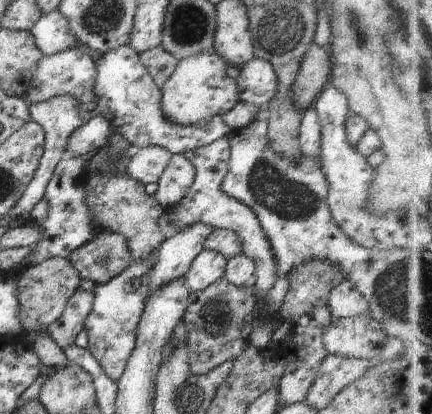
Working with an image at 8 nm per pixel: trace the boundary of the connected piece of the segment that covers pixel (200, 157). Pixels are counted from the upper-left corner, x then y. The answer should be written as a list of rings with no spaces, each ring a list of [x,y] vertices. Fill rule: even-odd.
[[[220,138],[207,146],[188,150],[184,155],[187,160],[195,167],[194,182],[189,188],[187,196],[177,202],[175,206],[170,208],[169,222],[173,228],[181,230],[187,226],[193,226],[199,222],[211,226],[213,229],[229,228],[237,234],[242,246],[242,254],[255,264],[255,294],[259,299],[257,302],[258,309],[263,307],[263,302],[267,298],[267,292],[275,286],[277,280],[277,266],[275,264],[275,254],[271,250],[271,244],[267,240],[267,234],[263,232],[263,226],[259,222],[259,218],[249,206],[235,198],[229,198],[225,192],[221,190],[221,184],[229,172],[230,146],[228,138]]]

